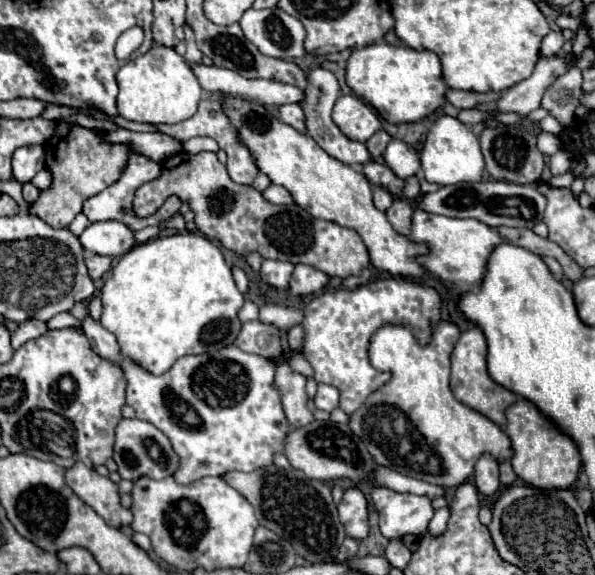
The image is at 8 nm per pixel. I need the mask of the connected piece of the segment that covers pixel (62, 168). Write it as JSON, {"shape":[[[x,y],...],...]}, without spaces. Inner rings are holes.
{"shape":[[[58,122],[56,134],[44,146],[48,154],[46,168],[52,172],[54,180],[52,180],[52,186],[44,190],[40,198],[32,204],[30,214],[36,214],[52,228],[66,228],[82,212],[84,200],[114,184],[122,176],[128,164],[126,146],[112,146],[100,140],[100,136],[94,130],[66,124],[66,122]]]}

